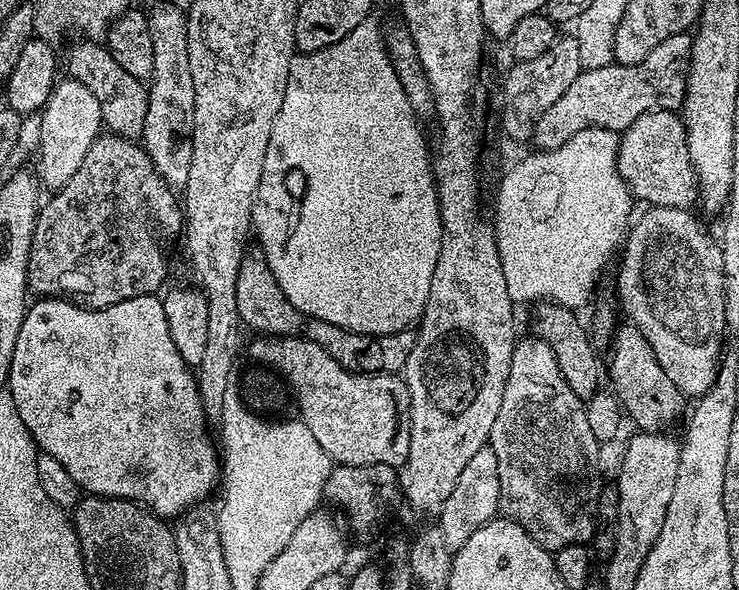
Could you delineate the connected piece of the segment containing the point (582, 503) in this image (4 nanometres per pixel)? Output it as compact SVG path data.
M531 335L516 341L506 390L502 394L502 407L498 409L498 418L494 418L490 447L498 458L500 512L507 519L518 522L538 546L554 554L562 550L562 546L587 545L596 535L596 511L602 487L602 480L596 477L596 467L600 460L596 457L598 442L586 419L585 401L576 396L566 378L562 378L562 370L558 370L556 355L550 346L539 335Z

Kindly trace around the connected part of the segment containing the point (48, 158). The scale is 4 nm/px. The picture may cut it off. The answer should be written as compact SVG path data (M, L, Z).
M64 78L52 89L50 98L45 102L38 113L40 119L40 172L38 180L49 193L55 194L74 178L78 166L82 166L82 158L86 158L86 150L102 132L102 110L98 110L98 102L82 82L71 78Z

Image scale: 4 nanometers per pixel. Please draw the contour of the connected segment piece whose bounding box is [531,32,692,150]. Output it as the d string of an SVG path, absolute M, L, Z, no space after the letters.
M679 32L670 34L666 42L658 42L658 46L654 46L654 50L637 64L613 62L601 68L585 67L578 78L570 82L566 94L562 94L562 98L538 118L531 143L540 150L557 148L587 128L605 128L620 134L646 112L679 109L684 102L691 63L692 36L688 32Z

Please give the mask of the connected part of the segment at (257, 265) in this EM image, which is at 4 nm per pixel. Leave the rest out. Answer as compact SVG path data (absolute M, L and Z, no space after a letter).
M259 246L247 249L242 258L242 266L238 270L238 314L241 325L245 329L253 328L256 334L266 336L303 336L304 339L322 346L335 360L341 364L351 365L356 352L352 349L353 333L345 328L334 326L325 320L306 319L304 313L299 312L286 298L282 286L278 286L278 278L270 270L270 262L266 262L264 251Z

